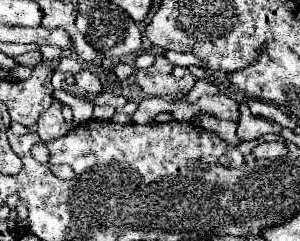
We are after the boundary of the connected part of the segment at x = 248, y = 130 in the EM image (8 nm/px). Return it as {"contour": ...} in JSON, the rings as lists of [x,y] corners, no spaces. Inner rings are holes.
{"contour":[[[240,103],[240,121],[238,121],[238,137],[242,141],[250,141],[250,139],[258,139],[266,133],[280,133],[282,127],[274,121],[256,117],[250,113],[246,103]]]}

